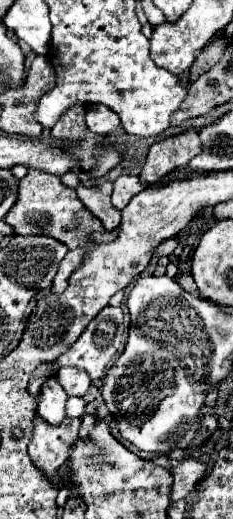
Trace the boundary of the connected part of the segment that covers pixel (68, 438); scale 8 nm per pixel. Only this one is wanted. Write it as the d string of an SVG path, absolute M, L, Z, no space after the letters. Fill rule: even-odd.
M42 418L34 420L34 436L28 444L32 464L52 482L54 488L64 488L60 468L70 458L70 448L78 440L80 418L66 418L60 426L50 426Z

